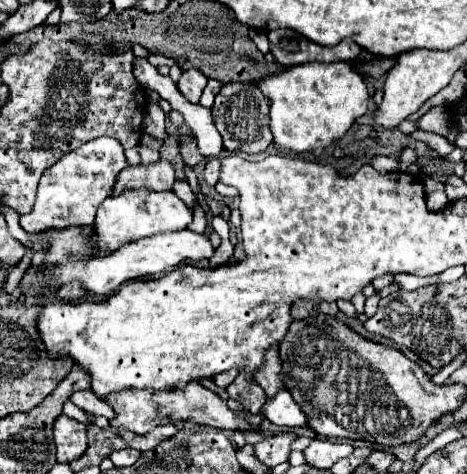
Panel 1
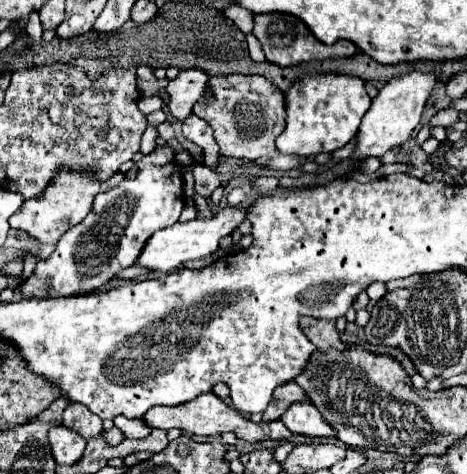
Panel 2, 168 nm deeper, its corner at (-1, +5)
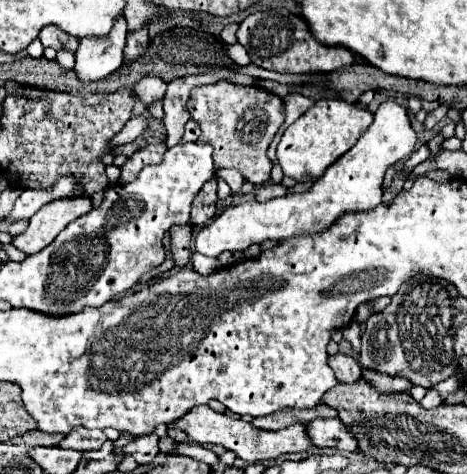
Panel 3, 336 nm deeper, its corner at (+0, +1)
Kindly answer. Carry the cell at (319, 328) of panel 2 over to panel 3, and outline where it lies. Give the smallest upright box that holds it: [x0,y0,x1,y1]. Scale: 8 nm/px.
[330,355,360,383]

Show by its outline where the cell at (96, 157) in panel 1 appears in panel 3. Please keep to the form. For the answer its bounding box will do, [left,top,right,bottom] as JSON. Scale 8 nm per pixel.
[12,197,92,255]

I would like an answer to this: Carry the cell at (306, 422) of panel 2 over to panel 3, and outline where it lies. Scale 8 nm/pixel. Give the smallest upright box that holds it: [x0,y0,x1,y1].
[308,417,360,451]

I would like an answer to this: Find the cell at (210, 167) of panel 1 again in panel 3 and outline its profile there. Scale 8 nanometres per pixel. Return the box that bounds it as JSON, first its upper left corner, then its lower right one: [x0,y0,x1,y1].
[192,179,218,227]

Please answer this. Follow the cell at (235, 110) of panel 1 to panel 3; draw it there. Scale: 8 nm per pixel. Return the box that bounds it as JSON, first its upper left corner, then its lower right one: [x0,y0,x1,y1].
[190,81,284,185]

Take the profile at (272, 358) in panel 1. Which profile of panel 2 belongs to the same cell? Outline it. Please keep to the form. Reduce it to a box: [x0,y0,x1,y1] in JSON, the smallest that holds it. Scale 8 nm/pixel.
[263,381,305,421]

